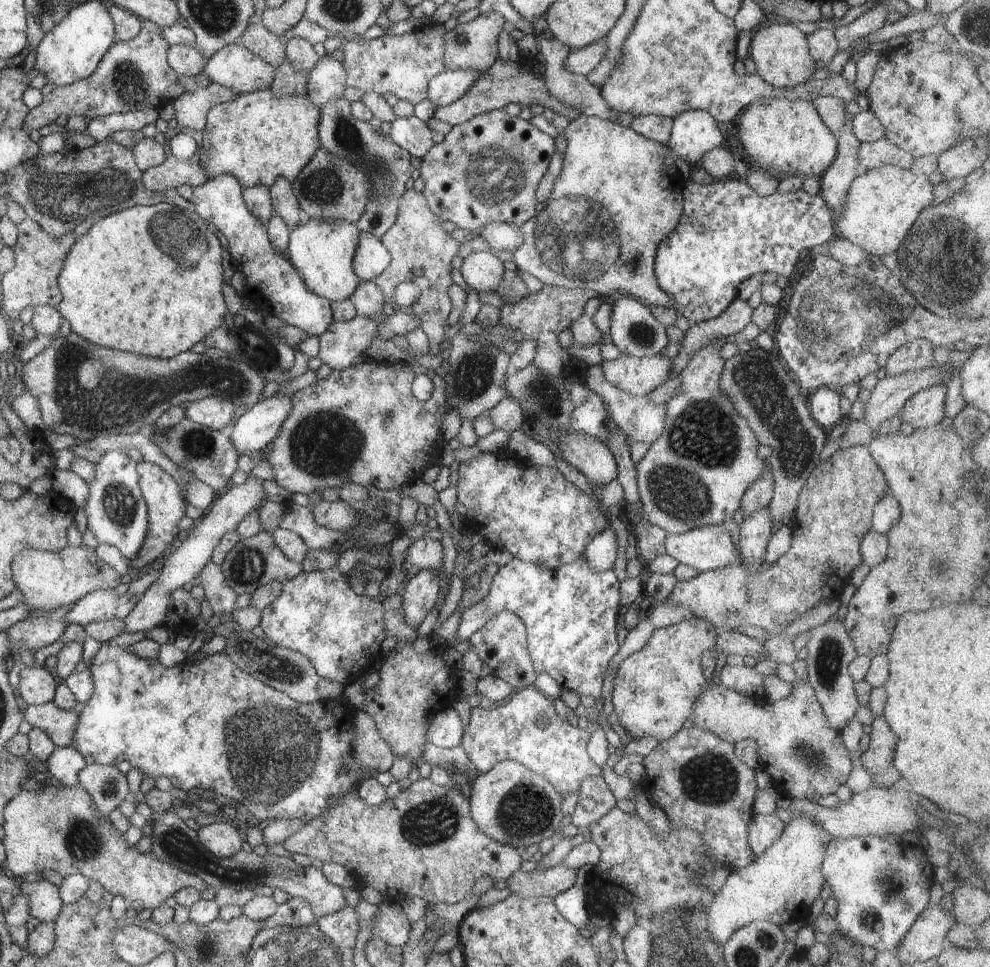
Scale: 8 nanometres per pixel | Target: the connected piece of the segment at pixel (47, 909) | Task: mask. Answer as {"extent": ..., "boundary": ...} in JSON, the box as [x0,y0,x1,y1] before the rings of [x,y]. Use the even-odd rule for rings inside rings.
{"extent":[20,878,63,924],"boundary":[[[42,878],[35,882],[21,880],[20,883],[21,891],[29,898],[31,916],[42,923],[54,924],[63,911],[59,888]]]}

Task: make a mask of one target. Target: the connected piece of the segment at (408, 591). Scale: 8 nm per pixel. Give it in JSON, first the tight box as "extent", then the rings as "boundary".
{"extent":[401,569,440,629],"boundary":[[[420,569],[406,584],[401,593],[402,610],[405,623],[409,627],[418,629],[428,616],[428,612],[438,602],[438,592],[440,592],[438,581],[438,570]]]}

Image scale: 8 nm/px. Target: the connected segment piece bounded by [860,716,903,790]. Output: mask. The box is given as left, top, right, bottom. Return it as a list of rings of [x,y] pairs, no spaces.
[[[883,716],[874,718],[871,725],[869,746],[860,752],[860,762],[875,785],[892,790],[903,777],[893,763],[898,737],[890,730]]]

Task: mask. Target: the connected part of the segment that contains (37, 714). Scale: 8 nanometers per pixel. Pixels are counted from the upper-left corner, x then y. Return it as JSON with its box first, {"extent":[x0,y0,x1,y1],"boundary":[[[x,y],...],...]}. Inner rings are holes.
{"extent":[24,701,80,747],"boundary":[[[50,701],[41,705],[28,705],[24,710],[24,720],[43,730],[57,747],[67,747],[74,743],[80,716]]]}

